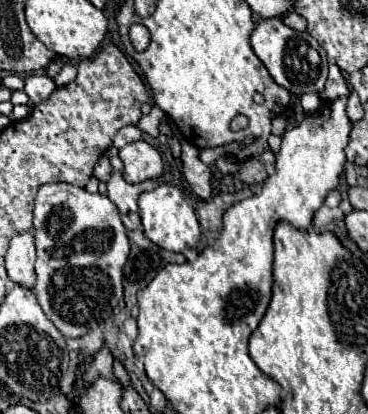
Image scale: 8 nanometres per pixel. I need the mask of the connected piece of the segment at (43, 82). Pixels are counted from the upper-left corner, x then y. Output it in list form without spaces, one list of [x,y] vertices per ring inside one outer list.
[[[29,74],[25,78],[25,92],[35,104],[47,100],[53,90],[55,90],[55,84],[45,74]]]

